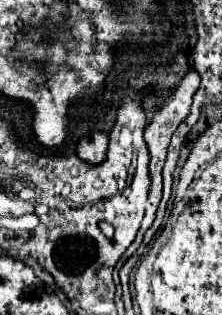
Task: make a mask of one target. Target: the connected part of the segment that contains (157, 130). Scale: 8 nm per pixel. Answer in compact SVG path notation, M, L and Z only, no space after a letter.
M190 67L190 69L188 69L188 73L180 79L178 87L176 87L174 91L170 91L170 93L168 93L168 97L164 99L164 103L156 109L154 119L146 125L144 139L146 139L146 143L148 143L150 157L152 157L152 163L150 163L152 191L150 191L148 205L146 205L146 217L142 219L142 225L140 225L140 229L138 229L138 235L136 235L134 243L132 243L132 245L126 249L126 253L122 255L122 261L126 261L128 257L132 257L132 255L134 255L134 251L136 251L136 249L138 249L138 245L142 243L142 235L146 233L146 229L152 225L152 221L154 221L154 217L156 217L156 209L158 209L158 203L160 203L160 197L162 197L162 167L164 167L164 161L166 161L166 149L168 149L168 145L170 145L170 137L172 137L172 133L176 131L176 127L178 127L178 125L180 125L180 123L188 117L188 113L190 113L190 105L192 105L192 97L194 97L194 93L198 91L198 85L200 85L200 75L198 75L198 71L196 71L194 67Z

